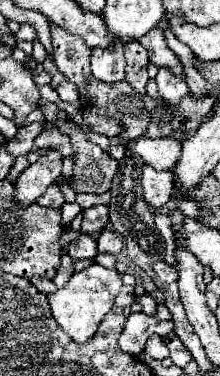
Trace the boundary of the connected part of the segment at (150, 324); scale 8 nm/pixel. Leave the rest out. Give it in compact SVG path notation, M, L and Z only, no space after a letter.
M129 314L127 318L127 326L119 336L119 346L121 350L125 350L131 356L139 356L145 348L145 342L151 334L157 336L167 336L169 332L173 332L173 322L163 322L155 316L149 314Z

